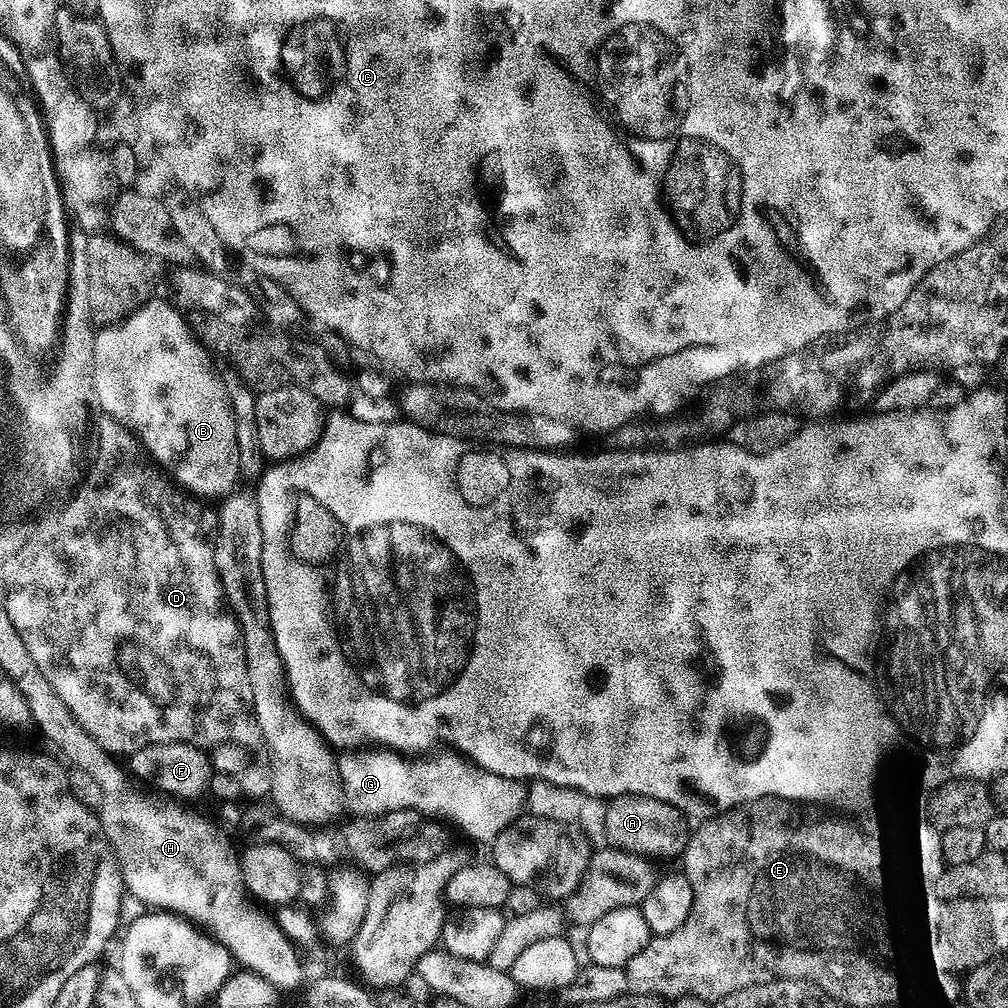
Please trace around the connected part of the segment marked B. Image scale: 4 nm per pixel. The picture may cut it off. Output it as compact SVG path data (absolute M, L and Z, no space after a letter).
M156 298L149 299L147 304L129 314L119 324L101 327L95 333L91 358L91 391L94 396L96 392L95 403L100 411L120 427L127 428L142 448L144 443L145 450L153 456L151 459L185 493L205 501L215 496L223 498L233 491L240 476L234 438L234 414L228 405L221 377L216 377L208 365L209 357L189 331L185 313L179 307L168 304Z

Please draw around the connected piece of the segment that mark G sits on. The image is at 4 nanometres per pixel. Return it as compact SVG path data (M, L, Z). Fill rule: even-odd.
M360 750L339 757L342 800L347 811L349 808L357 817L381 816L383 812L418 812L440 822L457 820L468 827L470 835L491 842L525 811L526 792L517 781L481 772L455 755L440 756L425 764L407 764L404 761L407 759L399 755L388 754L384 760L383 754L380 750Z

